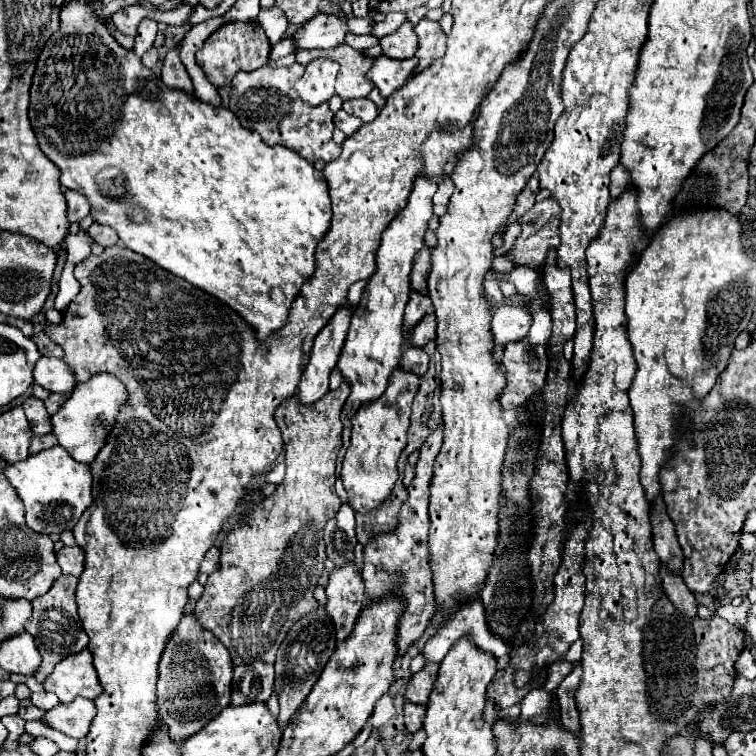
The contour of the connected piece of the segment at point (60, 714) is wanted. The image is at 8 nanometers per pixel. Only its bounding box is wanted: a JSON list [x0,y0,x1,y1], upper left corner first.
[46,700,96,738]

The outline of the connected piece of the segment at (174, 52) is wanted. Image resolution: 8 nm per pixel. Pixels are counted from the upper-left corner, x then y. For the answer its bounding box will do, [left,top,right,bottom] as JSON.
[162,48,194,92]

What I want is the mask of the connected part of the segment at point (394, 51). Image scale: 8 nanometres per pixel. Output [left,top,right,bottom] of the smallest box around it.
[380,22,418,60]

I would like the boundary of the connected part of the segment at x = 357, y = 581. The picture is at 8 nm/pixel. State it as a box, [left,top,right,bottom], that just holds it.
[326,562,366,640]

